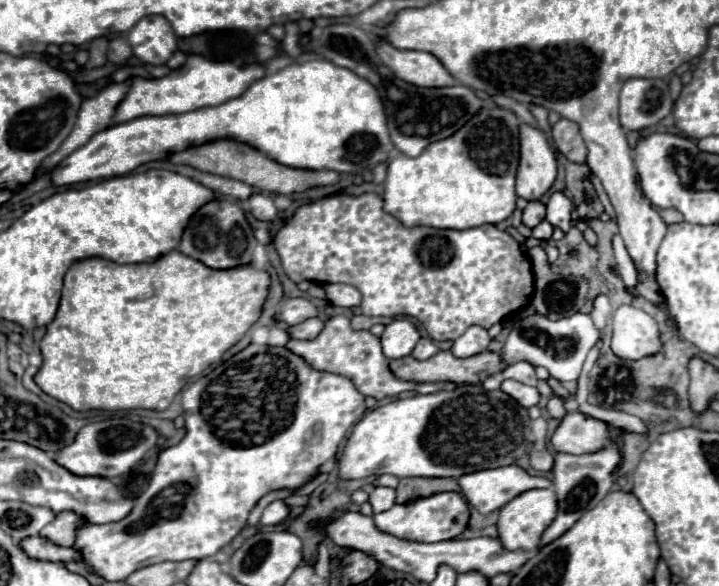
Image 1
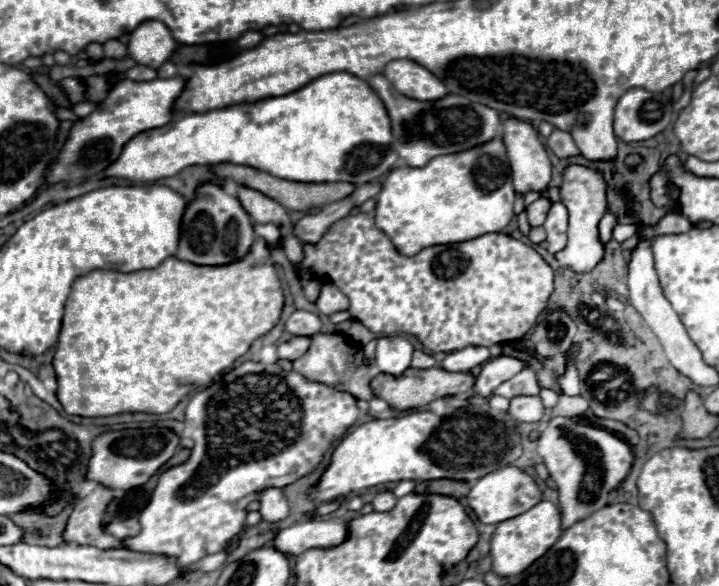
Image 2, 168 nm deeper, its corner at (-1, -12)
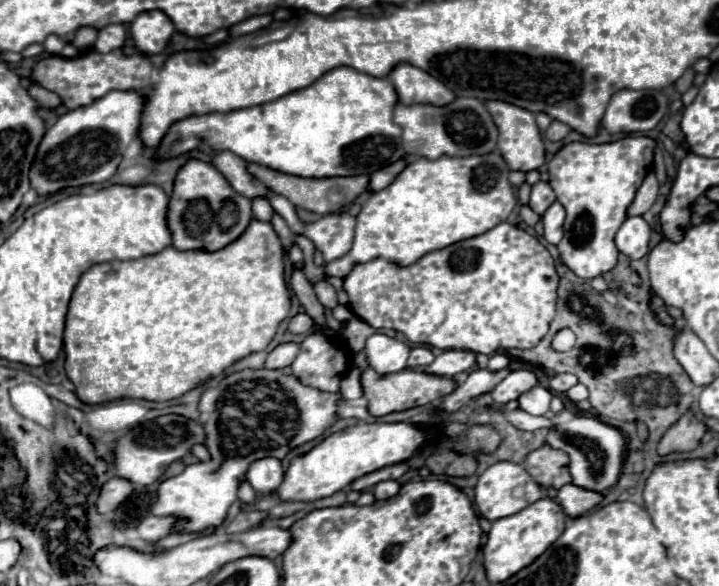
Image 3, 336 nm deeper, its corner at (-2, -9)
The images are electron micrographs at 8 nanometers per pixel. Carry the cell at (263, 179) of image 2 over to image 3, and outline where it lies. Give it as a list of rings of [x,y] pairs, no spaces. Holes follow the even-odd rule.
[[[250,163],[248,171],[260,179],[268,189],[284,195],[292,205],[320,213],[320,215],[328,215],[328,213],[338,213],[342,207],[354,203],[362,193],[368,191],[368,183],[370,183],[370,175],[358,175],[358,177],[328,177],[328,179],[304,179],[304,177],[290,177],[286,173],[278,173],[270,167],[258,165],[258,163]]]

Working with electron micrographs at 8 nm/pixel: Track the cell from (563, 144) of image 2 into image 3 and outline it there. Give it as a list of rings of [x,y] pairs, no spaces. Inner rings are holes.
[[[552,121],[552,125],[546,129],[546,139],[550,139],[550,141],[562,141],[568,131],[570,131],[570,129],[568,129],[564,123]]]

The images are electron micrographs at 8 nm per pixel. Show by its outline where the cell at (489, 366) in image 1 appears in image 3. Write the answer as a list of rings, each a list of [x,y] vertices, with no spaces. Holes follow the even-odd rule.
[[[366,367],[362,371],[360,383],[362,383],[364,399],[368,401],[368,411],[374,417],[382,417],[382,415],[388,415],[392,411],[404,411],[404,409],[428,405],[428,403],[432,403],[436,399],[442,399],[444,395],[452,393],[454,387],[456,387],[456,381],[454,379],[428,375],[424,371],[404,369],[404,371],[398,371],[398,373],[390,373],[390,375],[378,375],[378,373],[374,373],[372,367]]]

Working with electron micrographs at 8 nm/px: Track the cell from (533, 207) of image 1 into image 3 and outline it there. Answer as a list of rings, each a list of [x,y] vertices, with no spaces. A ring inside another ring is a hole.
[[[538,181],[536,185],[532,185],[532,195],[530,195],[530,207],[538,213],[544,215],[544,211],[556,201],[554,191],[550,189],[550,185],[546,181]]]

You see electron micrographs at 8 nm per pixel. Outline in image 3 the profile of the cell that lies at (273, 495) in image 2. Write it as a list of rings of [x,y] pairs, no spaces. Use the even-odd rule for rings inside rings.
[[[264,457],[254,461],[254,465],[250,465],[246,473],[246,479],[256,493],[272,493],[282,483],[282,477],[282,461],[278,461],[276,457]]]

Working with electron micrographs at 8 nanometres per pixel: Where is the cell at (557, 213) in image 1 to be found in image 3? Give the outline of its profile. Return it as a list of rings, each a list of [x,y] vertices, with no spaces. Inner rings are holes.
[[[554,201],[548,211],[542,215],[542,221],[544,221],[544,239],[548,243],[558,243],[562,239],[562,225],[564,225],[564,217],[566,217],[566,211],[564,207]]]

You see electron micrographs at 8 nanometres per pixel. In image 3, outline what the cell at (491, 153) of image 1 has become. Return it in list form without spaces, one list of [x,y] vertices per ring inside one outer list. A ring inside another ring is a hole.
[[[488,153],[482,157],[466,157],[466,159],[440,157],[434,161],[420,157],[414,163],[408,163],[406,169],[386,189],[372,193],[362,203],[362,209],[356,215],[352,249],[344,257],[326,263],[324,273],[334,275],[334,277],[346,277],[354,269],[354,265],[368,263],[374,259],[386,259],[400,267],[408,267],[416,263],[420,257],[424,257],[426,253],[432,253],[452,243],[486,233],[488,229],[506,221],[514,205],[516,205],[516,195],[508,181],[508,165],[500,153]]]

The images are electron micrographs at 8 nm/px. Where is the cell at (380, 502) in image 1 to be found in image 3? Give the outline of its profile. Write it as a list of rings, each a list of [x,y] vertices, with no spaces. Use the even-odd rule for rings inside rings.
[[[380,481],[378,485],[374,485],[372,491],[374,491],[374,497],[378,501],[382,501],[382,499],[394,497],[398,493],[398,489],[400,489],[400,483],[398,481]]]

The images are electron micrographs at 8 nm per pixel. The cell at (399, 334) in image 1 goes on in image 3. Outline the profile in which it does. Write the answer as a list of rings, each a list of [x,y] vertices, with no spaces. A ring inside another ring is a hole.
[[[374,333],[366,339],[366,361],[378,375],[388,375],[402,371],[406,367],[406,359],[410,347],[396,337],[388,337],[382,333]]]

